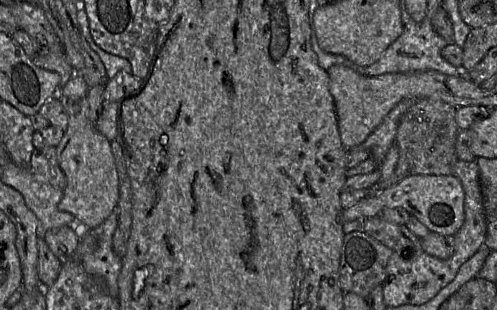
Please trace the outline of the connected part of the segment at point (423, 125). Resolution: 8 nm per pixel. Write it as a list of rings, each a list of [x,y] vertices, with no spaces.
[[[425,98],[417,100],[401,118],[397,128],[395,144],[399,150],[399,158],[392,176],[388,180],[379,180],[373,192],[391,187],[406,177],[414,175],[452,175],[457,160],[455,143],[459,128],[456,122],[457,107],[439,99]]]

